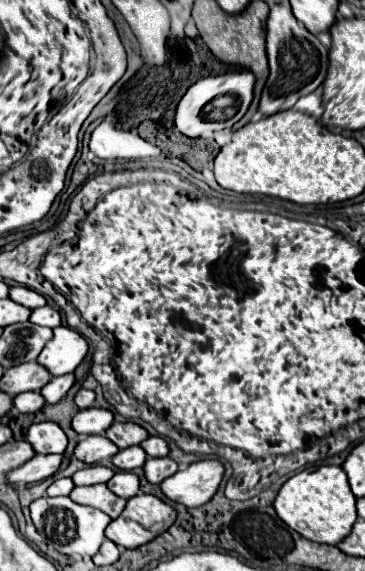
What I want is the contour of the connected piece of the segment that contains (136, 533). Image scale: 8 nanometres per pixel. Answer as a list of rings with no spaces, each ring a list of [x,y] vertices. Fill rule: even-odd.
[[[136,494],[134,498],[130,498],[126,502],[126,508],[124,512],[112,520],[106,528],[106,538],[116,542],[118,546],[124,546],[124,548],[136,548],[136,546],[142,546],[142,544],[148,544],[150,540],[154,540],[156,536],[160,536],[164,530],[168,530],[176,520],[176,510],[162,502],[160,498],[152,496],[152,494]]]

